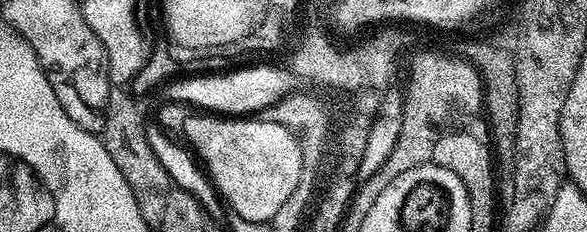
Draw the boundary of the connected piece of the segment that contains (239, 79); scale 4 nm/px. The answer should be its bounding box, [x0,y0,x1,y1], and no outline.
[163,65,300,117]

